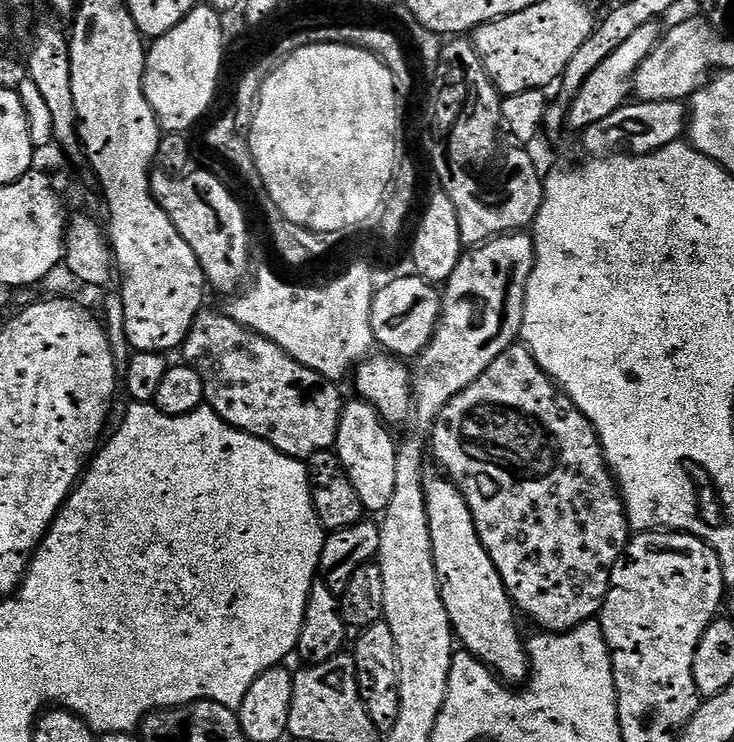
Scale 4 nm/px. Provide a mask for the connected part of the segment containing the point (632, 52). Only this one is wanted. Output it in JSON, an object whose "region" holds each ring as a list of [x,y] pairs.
{"region":[[[659,21],[646,23],[635,32],[619,48],[616,48],[584,82],[574,101],[568,109],[567,125],[582,132],[585,128],[609,117],[631,97],[633,93],[632,79],[636,75],[637,68],[656,49],[663,37],[663,29]]]}

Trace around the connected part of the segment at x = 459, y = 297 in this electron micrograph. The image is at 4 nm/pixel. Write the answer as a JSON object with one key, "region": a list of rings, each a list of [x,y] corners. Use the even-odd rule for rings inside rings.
{"region":[[[527,231],[509,232],[495,240],[469,247],[454,266],[454,274],[446,282],[440,306],[440,321],[436,324],[436,333],[430,338],[424,351],[414,364],[411,377],[414,397],[414,416],[425,426],[431,425],[440,412],[462,390],[471,386],[507,348],[513,347],[520,336],[520,327],[524,324],[524,299],[526,285],[532,273],[532,264],[536,261],[536,242]]]}

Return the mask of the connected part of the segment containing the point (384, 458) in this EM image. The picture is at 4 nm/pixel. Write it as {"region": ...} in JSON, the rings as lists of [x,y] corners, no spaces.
{"region":[[[353,398],[343,405],[334,451],[350,478],[350,486],[358,490],[358,498],[369,513],[384,513],[390,506],[390,498],[394,498],[394,462],[398,444],[392,441],[388,431],[389,425],[372,404]]]}

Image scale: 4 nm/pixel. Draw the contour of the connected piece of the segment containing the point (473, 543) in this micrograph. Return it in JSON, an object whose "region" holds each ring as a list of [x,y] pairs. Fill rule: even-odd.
{"region":[[[425,475],[424,497],[426,498],[426,514],[430,522],[430,542],[434,554],[436,577],[440,583],[442,602],[448,611],[455,639],[459,643],[461,640],[464,643],[461,645],[467,651],[471,652],[473,656],[477,656],[487,668],[491,668],[502,680],[506,682],[516,682],[512,680],[527,681],[530,675],[530,661],[522,636],[520,640],[520,628],[516,625],[518,612],[512,603],[512,597],[509,596],[490,554],[478,538],[478,530],[474,526],[472,511],[463,492],[447,475],[439,475]]]}

